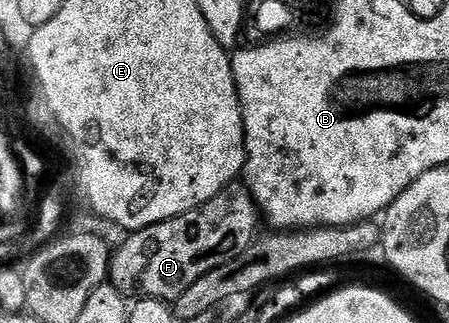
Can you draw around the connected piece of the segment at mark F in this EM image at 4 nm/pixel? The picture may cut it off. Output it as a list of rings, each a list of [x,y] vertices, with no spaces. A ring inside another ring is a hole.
[[[235,188],[223,189],[193,211],[128,232],[123,246],[114,250],[109,266],[110,284],[123,295],[137,293],[140,298],[174,303],[181,291],[193,287],[201,275],[245,252],[256,236],[257,208],[246,188]]]

